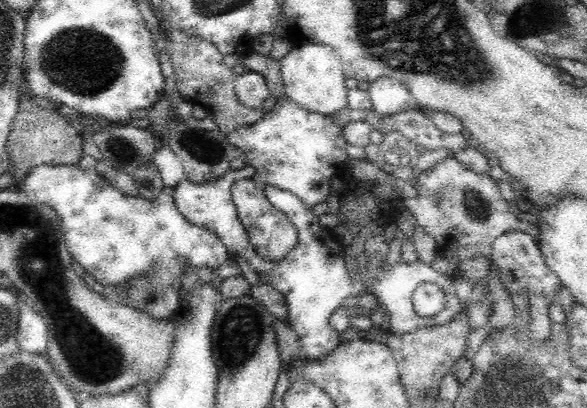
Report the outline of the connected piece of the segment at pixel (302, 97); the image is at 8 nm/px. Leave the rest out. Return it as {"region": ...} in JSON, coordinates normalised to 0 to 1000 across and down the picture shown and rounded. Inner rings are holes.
{"region":[[[528,105],[499,110],[475,150],[486,233],[511,265],[547,282],[569,282],[591,260],[586,152],[566,115]]]}

